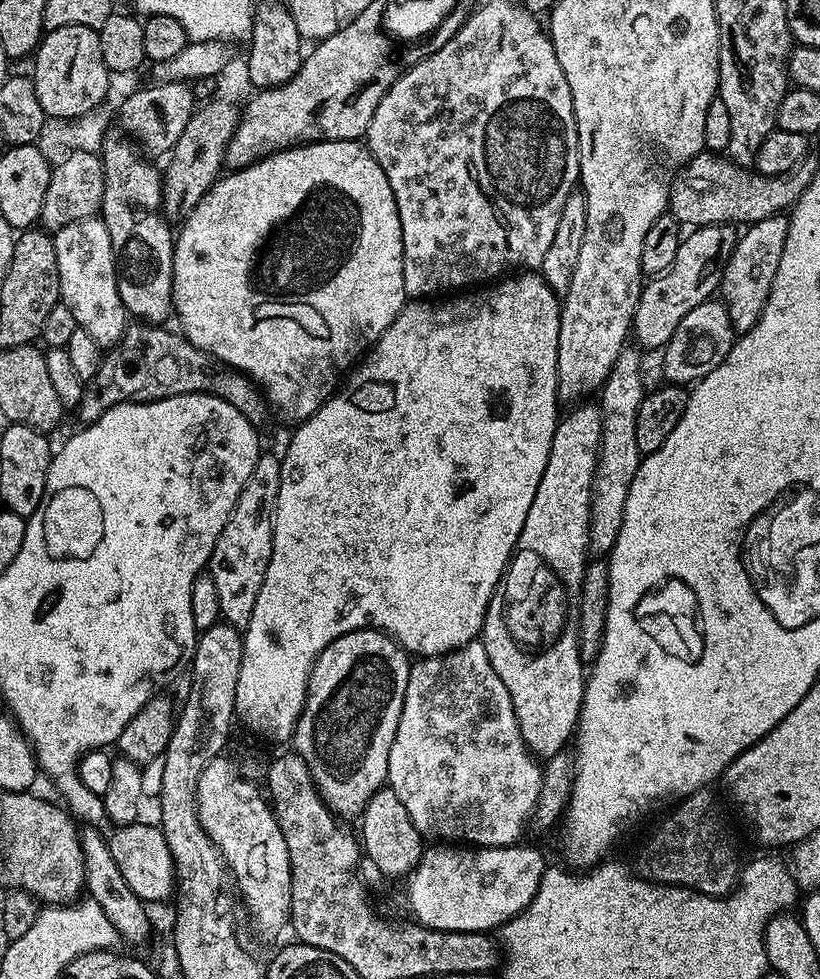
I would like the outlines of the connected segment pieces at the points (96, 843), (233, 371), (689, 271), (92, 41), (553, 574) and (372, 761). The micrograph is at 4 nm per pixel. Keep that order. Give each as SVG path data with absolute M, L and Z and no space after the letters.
M83 825L79 829L80 849L84 854L85 889L90 898L102 906L106 918L113 922L123 941L142 942L150 934L150 920L145 910L147 907L127 885L126 878L114 862L114 856L110 854L107 839L100 831L95 825Z
M147 322L129 323L120 341L104 352L98 374L85 383L82 402L78 402L74 416L81 420L81 425L87 426L98 422L106 410L119 404L149 404L191 392L205 392L222 398L222 402L230 402L234 410L257 426L263 426L270 417L268 402L252 379L243 376L237 368L223 364L211 352L203 352L179 331L171 332L168 326Z
M711 224L701 228L692 228L681 239L678 255L674 262L661 272L651 277L640 289L640 301L632 319L631 335L636 336L635 343L641 349L663 349L670 338L678 330L678 322L694 310L702 302L713 299L717 295L724 277L724 267L728 265L728 257L736 249L738 232L732 224Z
M58 26L45 31L34 53L36 65L30 69L34 90L45 117L78 121L80 116L95 112L104 102L109 75L102 62L100 33L90 26Z
M580 402L572 408L568 413L561 415L559 417L556 433L554 434L554 442L550 446L550 458L546 458L546 470L542 470L542 482L538 482L538 494L534 494L534 503L530 506L530 514L526 514L526 526L522 526L522 534L518 538L516 543L516 549L512 551L512 559L508 562L508 568L504 571L504 577L498 582L498 586L494 590L494 594L490 598L488 603L488 609L484 615L484 631L482 633L482 639L484 645L486 646L486 654L490 658L490 666L494 666L494 674L498 674L498 678L502 678L502 682L506 685L506 690L510 690L510 698L514 702L514 714L518 718L518 730L522 734L524 739L524 744L528 748L528 751L532 753L533 756L539 758L541 761L549 760L554 754L565 751L569 747L570 741L573 739L576 723L580 717L580 706L582 704L582 698L584 697L584 681L586 679L586 665L580 661L580 633L578 631L580 626L580 591L582 590L582 578L584 577L584 569L590 560L590 553L588 550L588 531L590 530L590 510L592 509L592 483L596 477L596 463L600 457L600 435L602 434L602 418L600 417L599 407L595 403L588 404L592 402Z
M374 628L342 634L342 638L330 642L330 646L326 646L326 650L322 650L314 662L308 679L308 697L290 744L296 747L293 748L295 755L306 762L321 798L337 817L359 817L366 802L370 802L372 795L388 783L390 746L394 746L394 734L402 714L409 667L409 653L391 636L385 636Z

